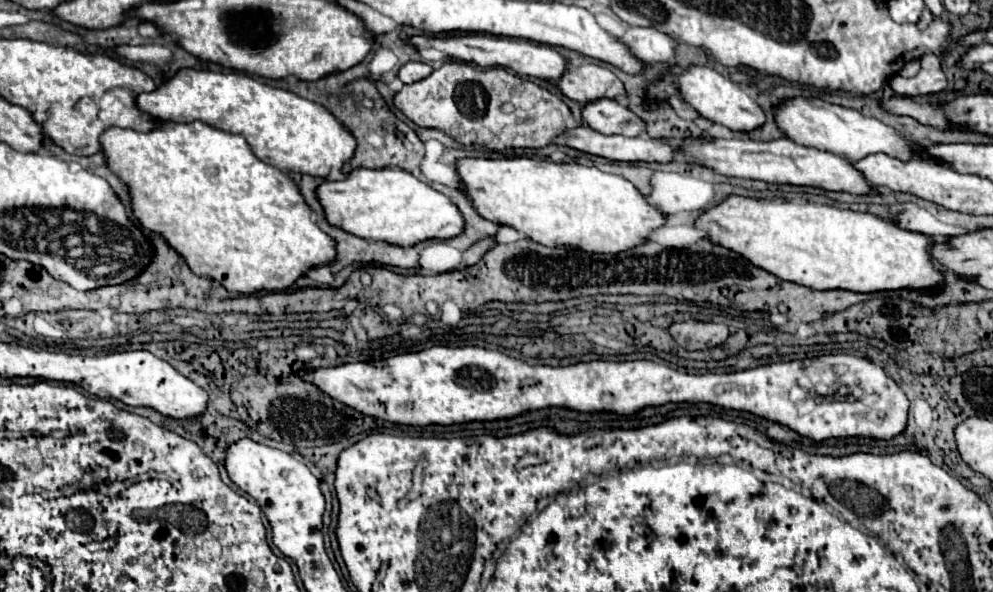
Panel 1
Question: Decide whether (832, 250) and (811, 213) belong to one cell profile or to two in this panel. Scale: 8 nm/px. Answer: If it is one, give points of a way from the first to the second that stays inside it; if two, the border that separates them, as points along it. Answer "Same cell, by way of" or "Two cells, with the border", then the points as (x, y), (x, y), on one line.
Same cell, by way of (828, 229)

